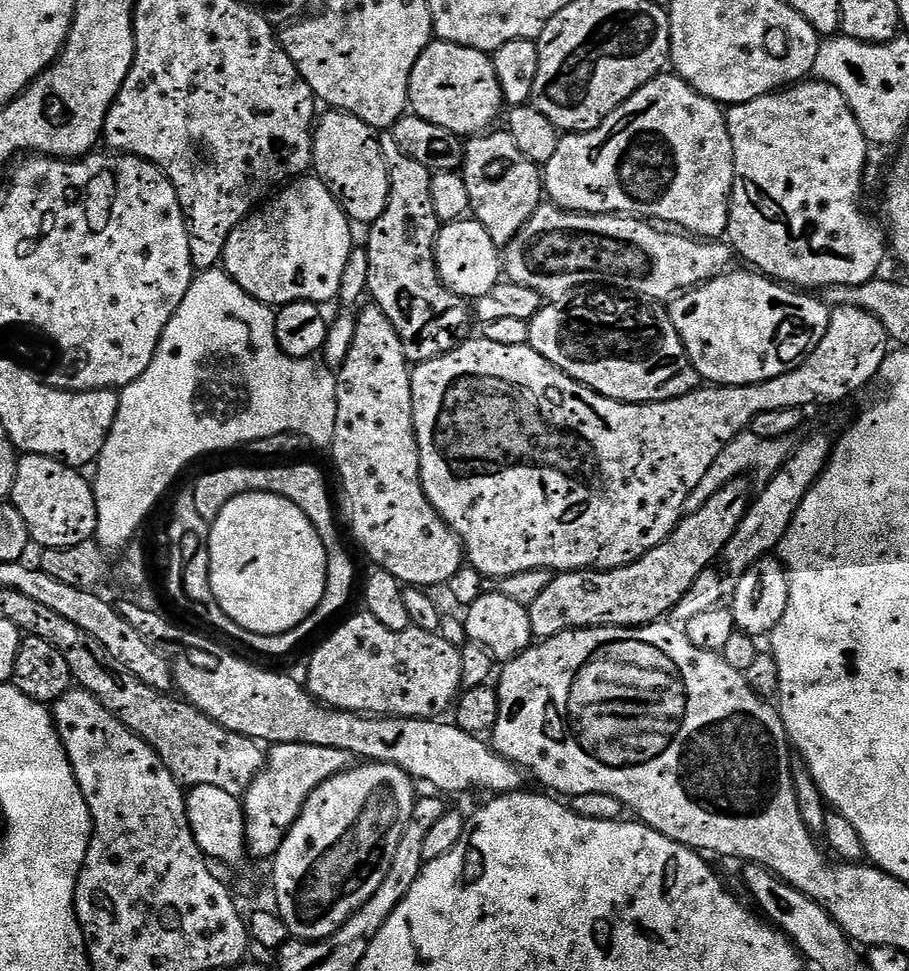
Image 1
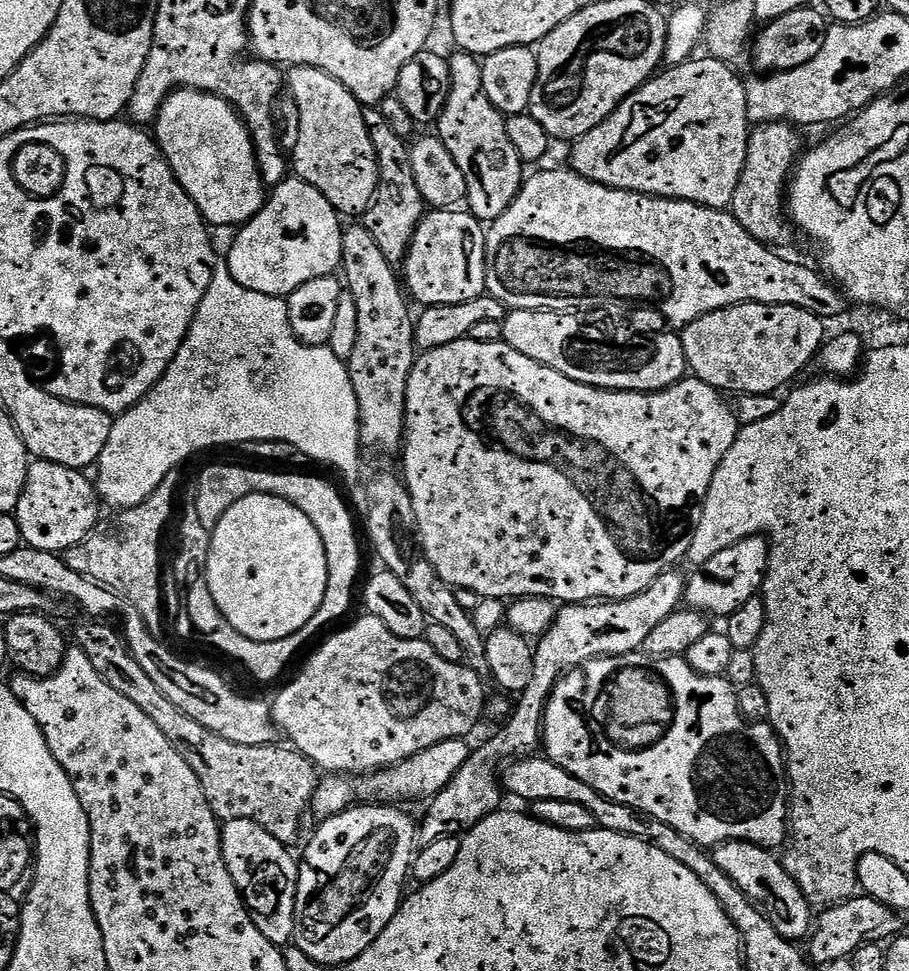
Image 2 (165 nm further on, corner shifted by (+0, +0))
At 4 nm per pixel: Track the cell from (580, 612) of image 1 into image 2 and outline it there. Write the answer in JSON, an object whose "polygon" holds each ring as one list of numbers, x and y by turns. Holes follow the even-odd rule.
{"polygon":[[680,570,663,572,642,594,634,594,634,598,625,600,605,600,603,602,589,602,586,604,566,604,557,611,556,617,544,632,544,635,535,641,534,651,534,678,530,678,530,686,526,686,524,692,519,693,516,709,512,712,508,724,504,724,480,749,473,751,467,762,450,778,450,782,437,796,427,801,428,813,418,824,418,840,421,845,430,842,438,842,438,838,447,836,460,836,468,832,478,822,485,820,492,812,501,807,500,796,502,797,502,784,496,780,496,771,500,764,507,765,517,758,527,757,535,753,542,744,542,729,544,727,544,705,548,703,548,695,552,687,560,681,564,673,593,660,599,656,621,656,627,652,635,652,643,649,646,638,658,626,658,622,666,622,670,614,674,614,685,603,686,600,686,576]]}

